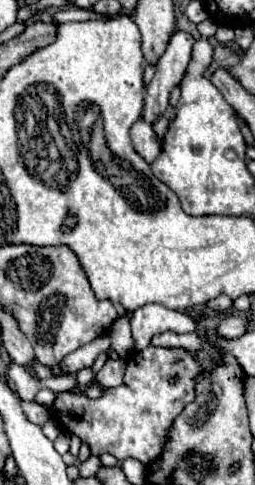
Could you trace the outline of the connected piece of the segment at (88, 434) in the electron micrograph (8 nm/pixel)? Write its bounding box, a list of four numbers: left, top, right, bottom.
[53,345,201,465]

